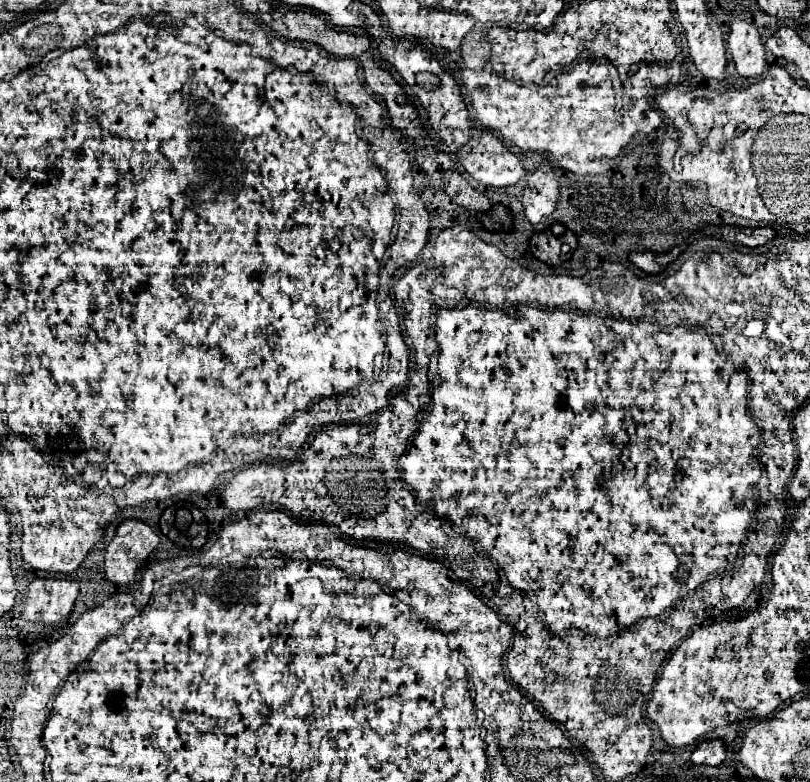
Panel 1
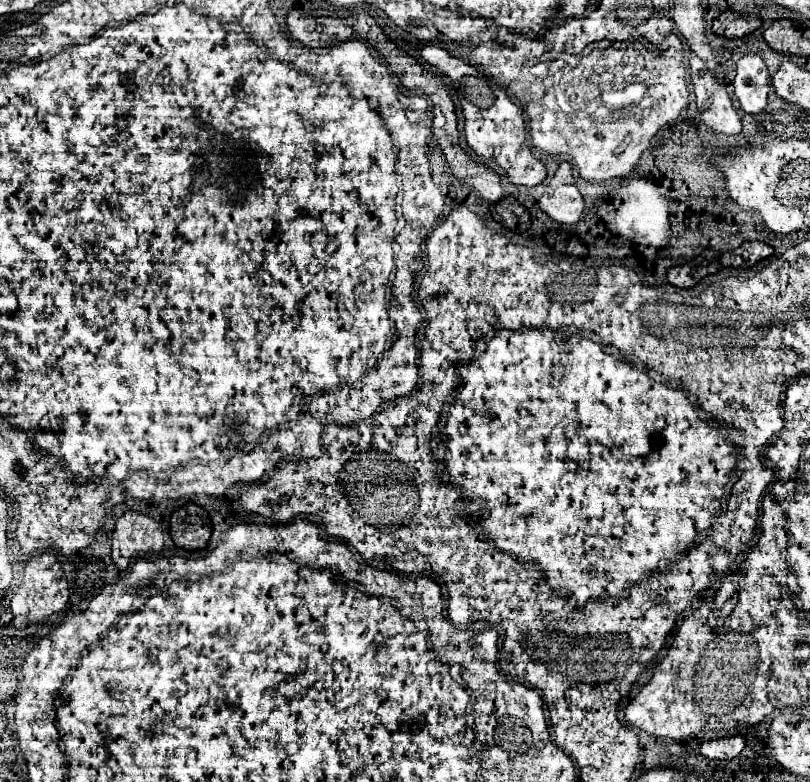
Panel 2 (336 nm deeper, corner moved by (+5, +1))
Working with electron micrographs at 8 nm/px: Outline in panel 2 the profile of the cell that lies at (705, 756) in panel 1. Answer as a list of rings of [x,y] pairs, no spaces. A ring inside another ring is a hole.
[[[730,736],[718,740],[704,740],[700,744],[700,754],[710,760],[732,760],[740,754],[746,740],[744,736]]]

